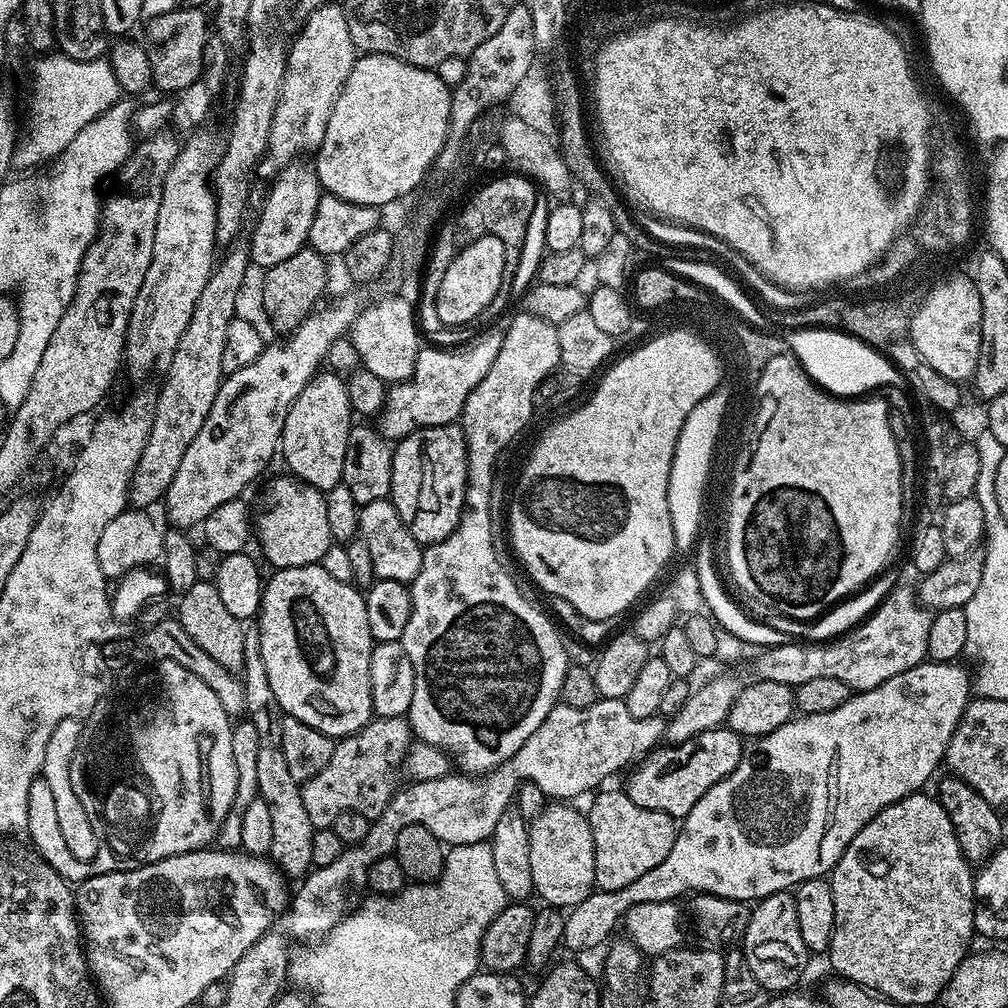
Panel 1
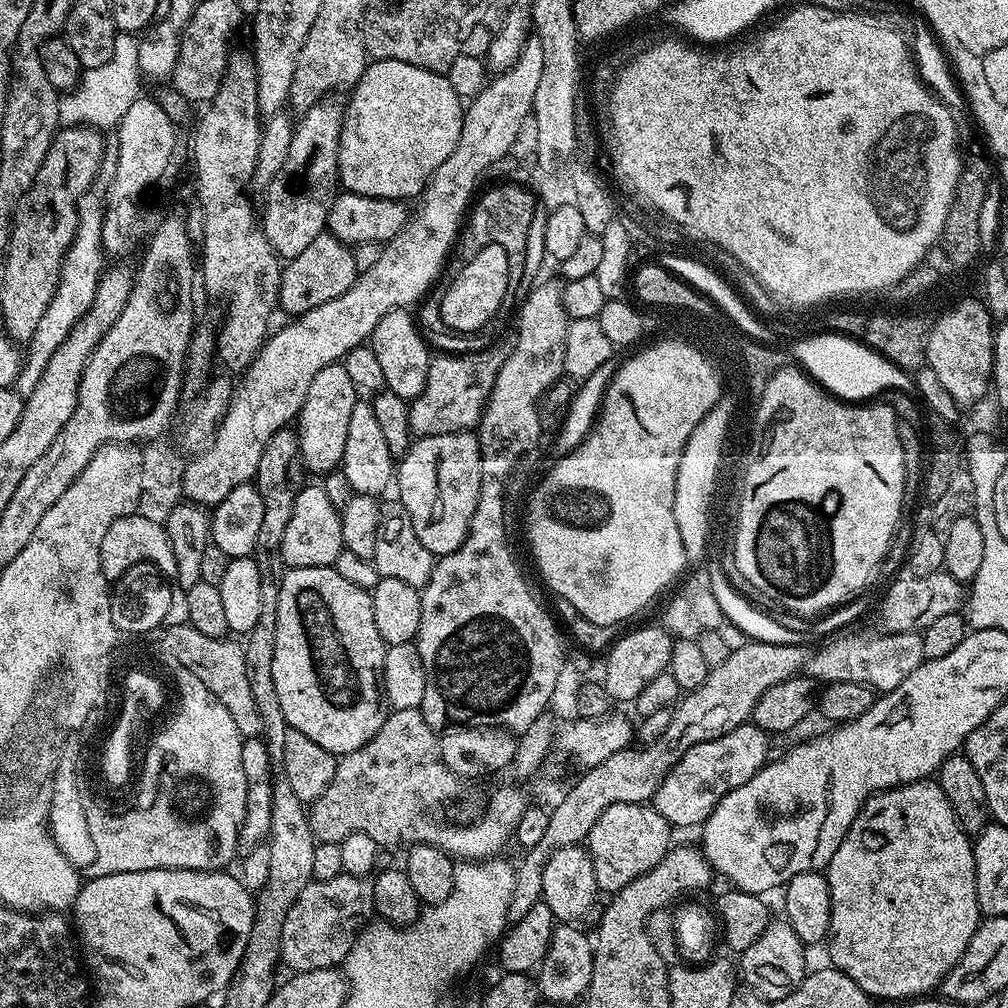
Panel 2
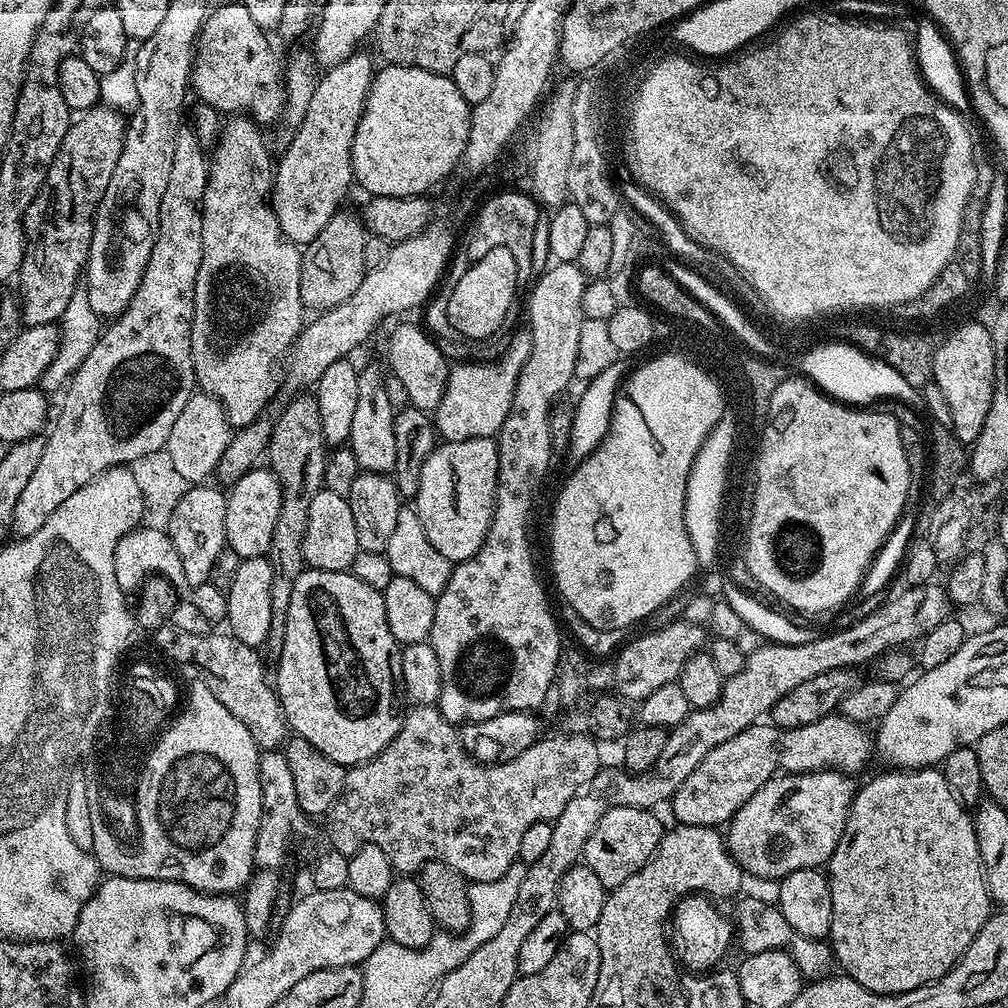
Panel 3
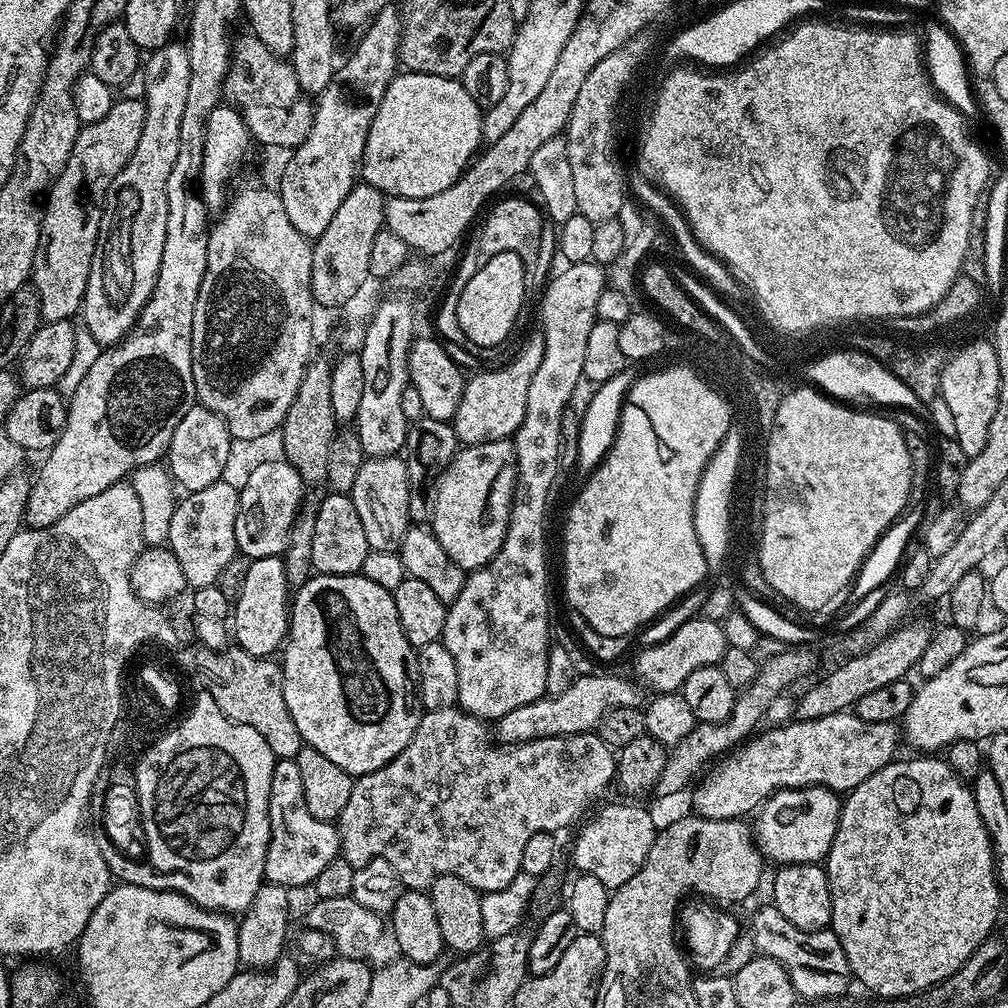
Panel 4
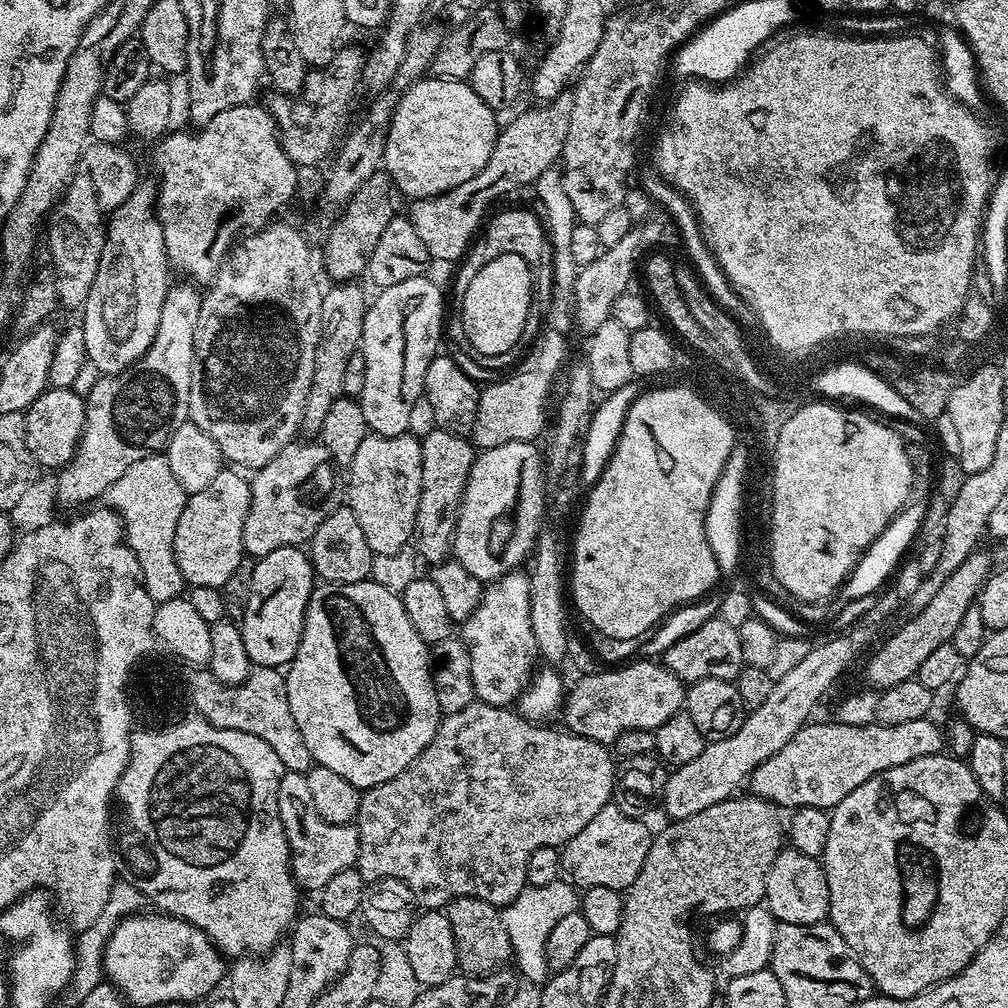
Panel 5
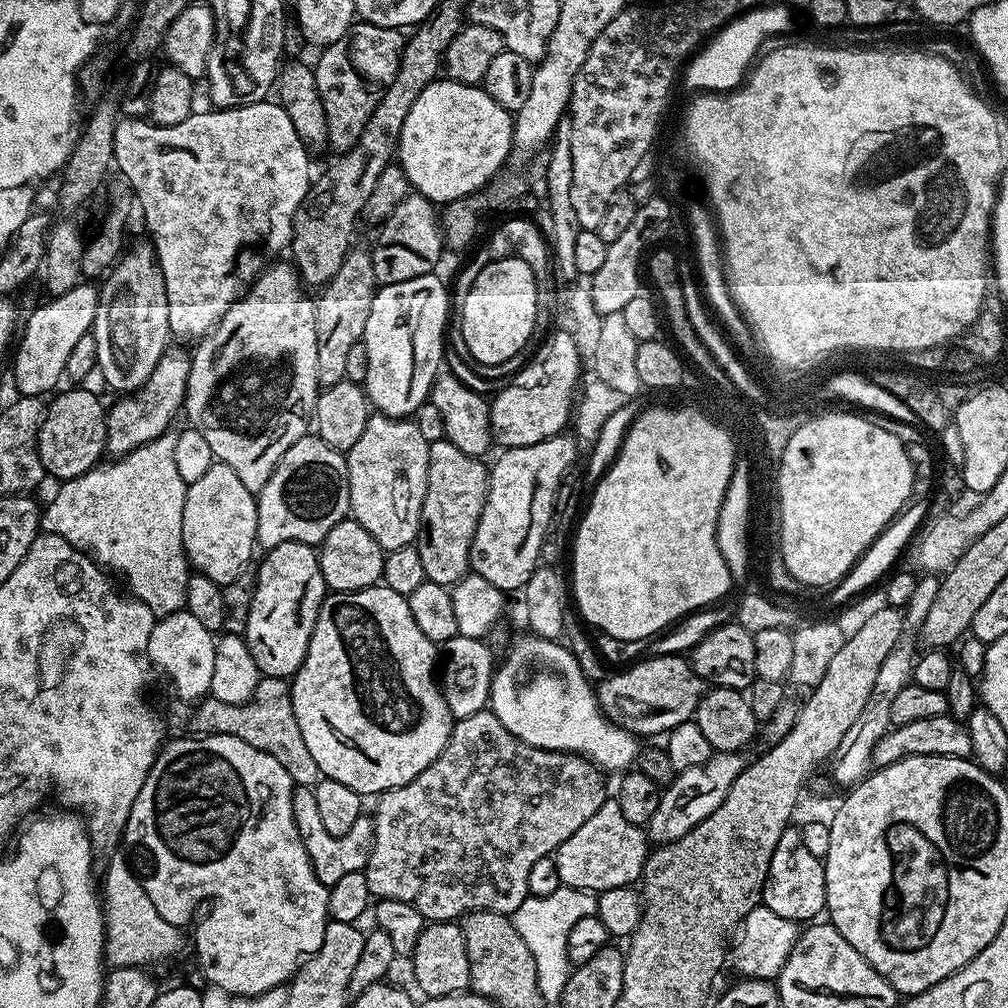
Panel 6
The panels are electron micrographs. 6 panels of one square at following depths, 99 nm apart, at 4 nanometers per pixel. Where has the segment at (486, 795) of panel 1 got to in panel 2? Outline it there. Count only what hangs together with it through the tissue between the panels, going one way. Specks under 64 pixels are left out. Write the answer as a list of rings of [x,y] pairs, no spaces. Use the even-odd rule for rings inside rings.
[[[345,874],[329,880],[312,880],[278,928],[281,961],[288,963],[293,973],[343,965],[352,943],[369,919],[367,916],[371,917],[373,912],[371,879]]]

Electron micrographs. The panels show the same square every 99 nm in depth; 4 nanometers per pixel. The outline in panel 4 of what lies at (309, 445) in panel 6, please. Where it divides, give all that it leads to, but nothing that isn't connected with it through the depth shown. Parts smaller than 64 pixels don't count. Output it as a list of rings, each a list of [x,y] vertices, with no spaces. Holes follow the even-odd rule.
[[[283,458],[264,460],[261,464],[253,466],[252,473],[245,478],[244,484],[239,485],[239,490],[238,518],[234,522],[234,538],[239,555],[249,556],[252,561],[271,556],[283,557],[284,551],[288,549],[290,530],[304,502],[304,480],[298,474],[298,470],[294,470],[294,466]]]

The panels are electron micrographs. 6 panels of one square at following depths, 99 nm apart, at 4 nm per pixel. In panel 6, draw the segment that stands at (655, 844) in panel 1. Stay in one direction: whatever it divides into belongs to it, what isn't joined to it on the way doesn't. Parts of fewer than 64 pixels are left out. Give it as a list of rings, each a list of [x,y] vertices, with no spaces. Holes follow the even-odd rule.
[[[608,798],[579,830],[574,830],[574,834],[556,848],[554,855],[563,887],[599,894],[635,885],[644,875],[649,851],[650,840],[645,829],[629,822],[622,814],[622,806],[618,806],[615,798]]]

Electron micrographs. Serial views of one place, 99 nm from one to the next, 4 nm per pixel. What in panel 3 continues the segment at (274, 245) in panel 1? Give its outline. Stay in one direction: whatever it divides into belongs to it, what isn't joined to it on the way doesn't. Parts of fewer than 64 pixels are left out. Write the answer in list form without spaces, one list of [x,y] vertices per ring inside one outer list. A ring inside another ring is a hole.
[[[358,50],[355,55],[347,59],[346,62],[336,64],[333,68],[327,69],[323,73],[322,79],[317,83],[314,90],[314,98],[310,98],[310,110],[306,110],[306,119],[302,122],[302,126],[294,134],[292,143],[283,149],[284,157],[279,157],[278,163],[274,168],[274,183],[272,185],[272,195],[270,197],[272,202],[272,209],[278,218],[278,226],[282,226],[282,234],[293,244],[297,246],[307,246],[307,244],[314,238],[318,238],[318,234],[322,234],[322,226],[326,226],[326,222],[330,222],[330,218],[334,218],[336,212],[341,211],[344,200],[344,195],[348,192],[348,187],[353,187],[354,177],[352,174],[352,143],[354,142],[354,134],[356,127],[360,121],[360,116],[364,113],[364,103],[368,97],[368,91],[372,85],[372,78],[374,75],[374,67],[372,68],[372,60],[368,56],[363,56],[363,51]]]

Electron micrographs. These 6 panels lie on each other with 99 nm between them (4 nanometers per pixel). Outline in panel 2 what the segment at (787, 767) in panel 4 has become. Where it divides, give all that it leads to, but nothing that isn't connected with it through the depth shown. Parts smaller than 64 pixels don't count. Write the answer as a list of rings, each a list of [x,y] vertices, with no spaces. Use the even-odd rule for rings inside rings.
[[[745,722],[725,736],[690,746],[680,761],[668,769],[666,778],[651,798],[651,807],[662,814],[662,818],[666,818],[673,829],[695,829],[703,825],[721,798],[738,786],[750,782],[757,770],[764,767],[770,756],[768,740],[769,737],[762,729],[751,722]]]

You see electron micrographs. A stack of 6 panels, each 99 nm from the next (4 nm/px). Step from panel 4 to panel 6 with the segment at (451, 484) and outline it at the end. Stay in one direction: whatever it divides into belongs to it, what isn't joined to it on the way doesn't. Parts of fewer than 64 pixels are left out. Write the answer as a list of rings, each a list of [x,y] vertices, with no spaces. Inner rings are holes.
[[[561,434],[534,442],[534,446],[509,448],[499,454],[490,464],[486,502],[478,518],[478,530],[474,530],[468,562],[471,571],[486,578],[486,582],[512,594],[523,589],[541,563],[556,491],[563,476],[577,463],[578,449],[571,435]]]

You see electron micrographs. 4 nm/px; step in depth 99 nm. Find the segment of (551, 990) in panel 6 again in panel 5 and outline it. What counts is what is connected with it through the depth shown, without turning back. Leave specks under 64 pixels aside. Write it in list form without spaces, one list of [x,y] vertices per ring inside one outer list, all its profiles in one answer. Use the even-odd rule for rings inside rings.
[[[564,878],[550,882],[550,886],[541,888],[526,886],[520,891],[518,898],[514,898],[514,902],[503,905],[504,925],[510,934],[515,963],[518,962],[522,967],[528,968],[530,979],[547,981],[550,969],[546,958],[546,940],[550,938],[550,930],[554,930],[554,926],[562,918],[566,918],[566,914],[577,911],[577,908],[577,889]]]

